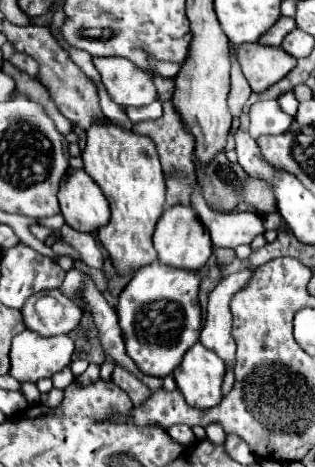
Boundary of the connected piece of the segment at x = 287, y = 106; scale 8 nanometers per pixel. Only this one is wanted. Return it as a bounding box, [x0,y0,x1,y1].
[278,91,298,115]

